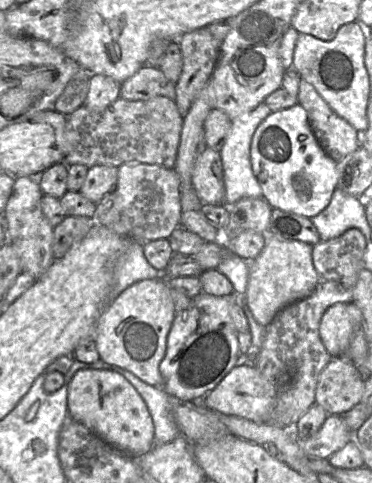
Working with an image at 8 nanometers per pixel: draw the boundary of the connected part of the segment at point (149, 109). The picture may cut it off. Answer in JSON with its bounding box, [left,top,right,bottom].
[62,96,184,169]

